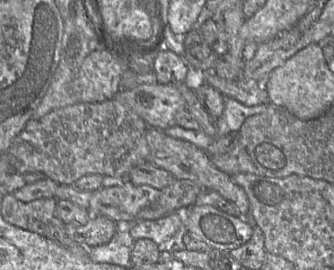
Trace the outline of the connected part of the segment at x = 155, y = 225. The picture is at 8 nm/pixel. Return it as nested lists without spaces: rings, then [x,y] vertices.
[[[181,208],[156,220],[143,220],[131,228],[130,235],[134,240],[141,238],[152,240],[160,253],[185,250],[183,237],[187,229],[184,225],[184,215],[188,209]]]

